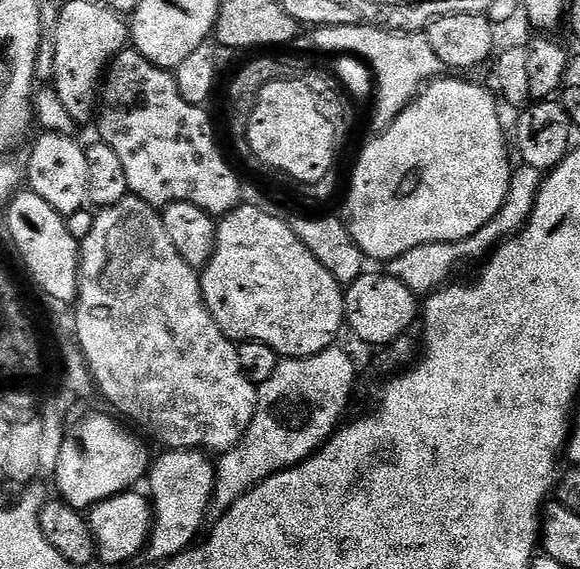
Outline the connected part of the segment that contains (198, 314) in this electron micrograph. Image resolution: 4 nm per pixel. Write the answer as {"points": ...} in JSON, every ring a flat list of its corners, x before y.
{"points":[[132,196,119,200,119,204,106,206,101,214,93,222,93,227,86,232,85,238,80,239,81,247,81,293,78,294,75,303,77,310,77,324,75,331,79,344,90,362,90,370,96,382,96,389,105,396,106,400,118,410,118,415,126,414,137,426,142,426,153,438,162,442,162,447,170,450,200,450,202,452,224,452,235,448,239,440,251,428,251,420,255,416,257,407,257,386,239,368,239,356,237,346,215,324,211,312,206,308,201,291,201,280,198,271,192,270,175,252,175,247,167,237,167,228,163,228,163,220,158,207,147,204,143,200]]}

